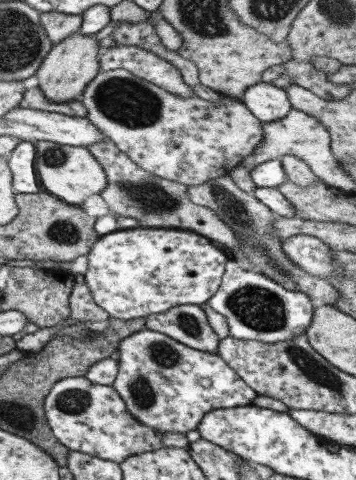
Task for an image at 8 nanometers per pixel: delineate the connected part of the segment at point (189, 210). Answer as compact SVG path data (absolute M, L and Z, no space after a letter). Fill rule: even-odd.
M109 140L107 143L86 148L92 158L101 166L107 185L100 193L101 198L117 216L135 218L139 227L159 229L179 229L215 240L237 252L239 238L225 222L221 222L212 210L191 203L183 183L159 178L145 170L139 169L123 152L120 152Z

